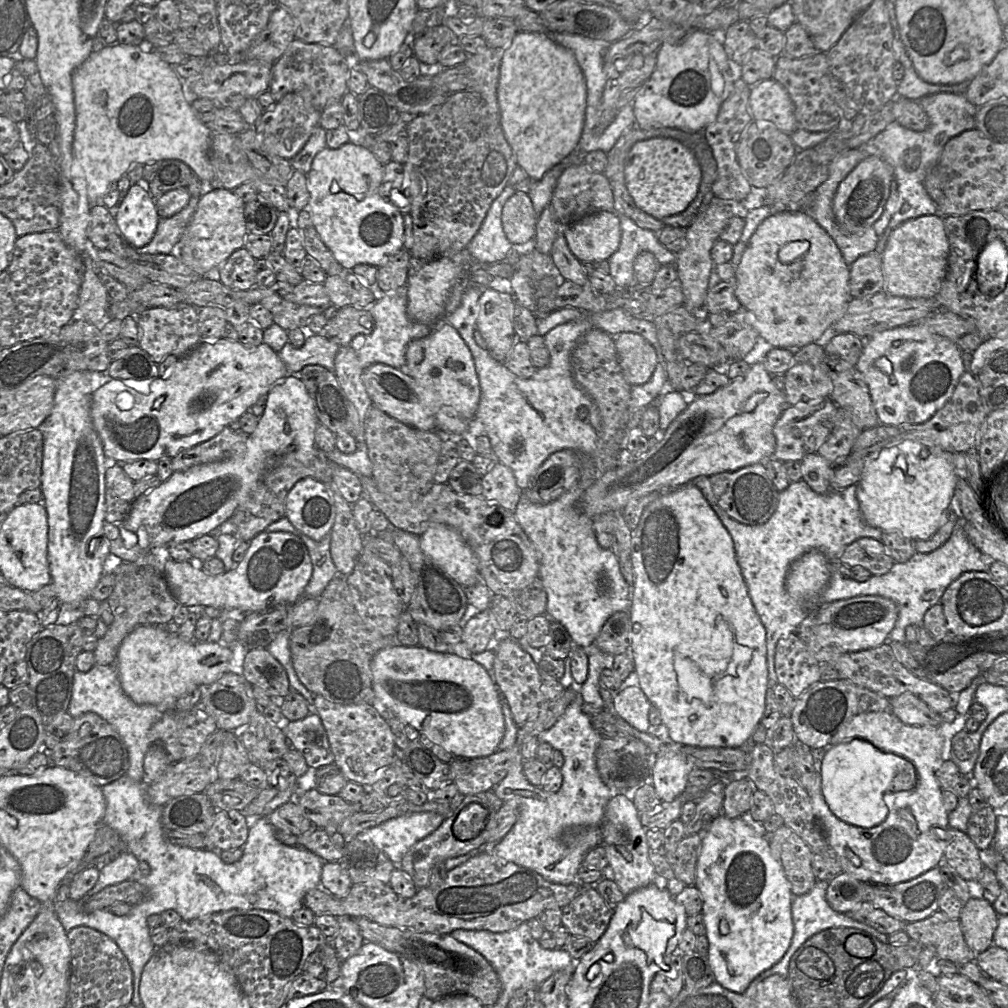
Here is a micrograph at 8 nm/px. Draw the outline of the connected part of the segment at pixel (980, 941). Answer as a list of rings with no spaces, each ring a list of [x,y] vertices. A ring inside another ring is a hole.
[[[970,898],[964,903],[959,922],[966,944],[976,954],[993,945],[994,932],[998,925],[998,914],[993,904],[984,898]]]

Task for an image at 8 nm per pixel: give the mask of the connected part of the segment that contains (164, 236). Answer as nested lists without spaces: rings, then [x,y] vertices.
[[[191,196],[188,204],[177,214],[170,218],[160,218],[156,233],[149,244],[136,248],[141,254],[165,254],[174,253],[185,228],[189,224],[200,196]]]

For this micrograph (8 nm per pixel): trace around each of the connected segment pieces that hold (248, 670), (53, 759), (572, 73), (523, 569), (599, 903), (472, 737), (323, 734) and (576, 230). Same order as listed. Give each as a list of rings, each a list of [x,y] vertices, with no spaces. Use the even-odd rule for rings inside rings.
[[[266,648],[248,651],[244,659],[245,679],[269,696],[283,699],[291,690],[285,668]]]
[[[94,712],[74,718],[70,732],[50,752],[50,764],[74,771],[99,787],[110,784],[127,774],[128,749],[114,727]]]
[[[517,32],[510,46],[503,50],[497,97],[505,138],[516,156],[517,165],[524,169],[530,178],[541,180],[548,170],[575,150],[585,120],[585,79],[574,54],[551,40],[548,34]]]
[[[372,477],[359,478],[364,498],[387,518],[392,529],[400,529],[417,536],[421,536],[431,525],[436,524],[444,524],[456,530],[474,552],[482,581],[495,596],[508,598],[516,591],[530,585],[538,577],[539,560],[533,543],[516,520],[514,513],[497,503],[489,502],[482,495],[458,494],[447,483],[434,483],[430,490],[416,502],[396,502],[378,490]]]
[[[582,885],[574,899],[562,908],[562,925],[571,935],[587,937],[596,943],[607,930],[613,913],[595,885]]]
[[[396,645],[379,651],[371,662],[375,697],[406,724],[457,758],[481,758],[498,750],[505,733],[500,691],[482,665],[451,652],[440,653],[418,646]]]
[[[318,714],[289,721],[285,735],[288,743],[303,755],[309,767],[319,769],[334,763],[328,735]]]
[[[615,211],[588,214],[562,229],[571,252],[580,261],[608,260],[619,248],[621,227]]]

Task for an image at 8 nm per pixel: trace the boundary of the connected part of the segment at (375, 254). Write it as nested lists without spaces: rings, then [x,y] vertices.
[[[353,137],[351,142],[343,144],[337,149],[324,148],[318,152],[312,162],[310,171],[307,174],[307,190],[309,192],[309,201],[305,206],[305,210],[309,213],[311,221],[325,246],[330,250],[336,261],[348,271],[359,264],[368,264],[379,268],[386,264],[391,257],[403,248],[404,243],[404,220],[403,214],[389,201],[385,199],[380,193],[379,188],[383,179],[383,165],[375,158],[372,152],[365,146],[361,145],[359,141]]]

